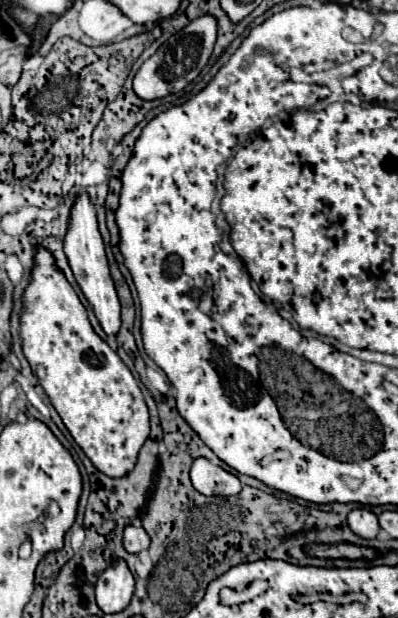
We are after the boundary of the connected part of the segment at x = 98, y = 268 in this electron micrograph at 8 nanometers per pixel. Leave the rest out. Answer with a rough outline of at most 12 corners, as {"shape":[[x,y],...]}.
{"shape":[[87,194],[71,208],[65,254],[109,338],[121,304]]}

